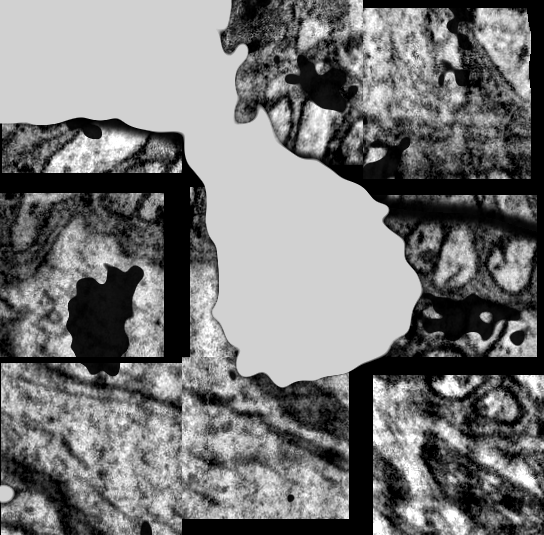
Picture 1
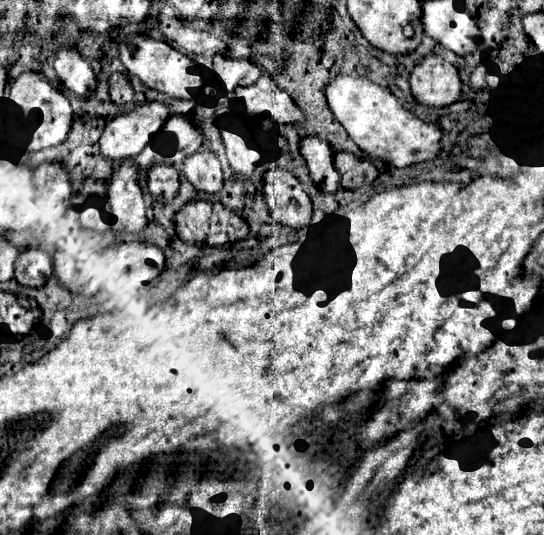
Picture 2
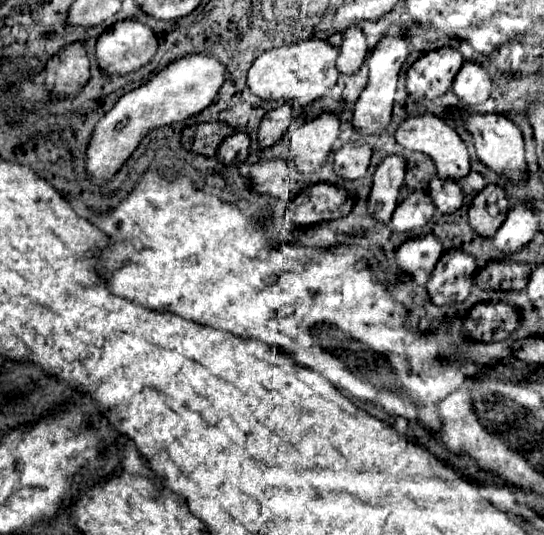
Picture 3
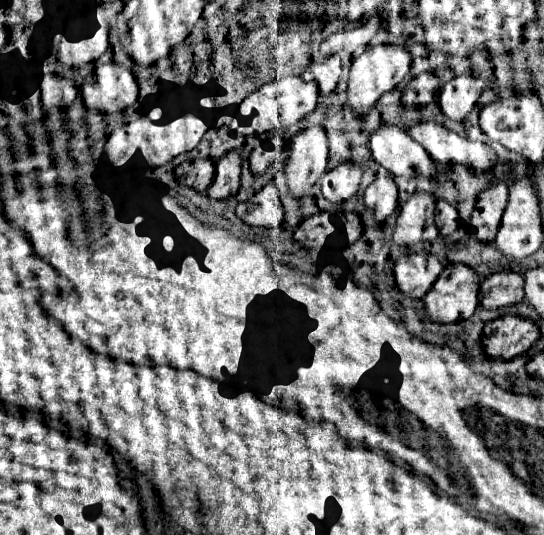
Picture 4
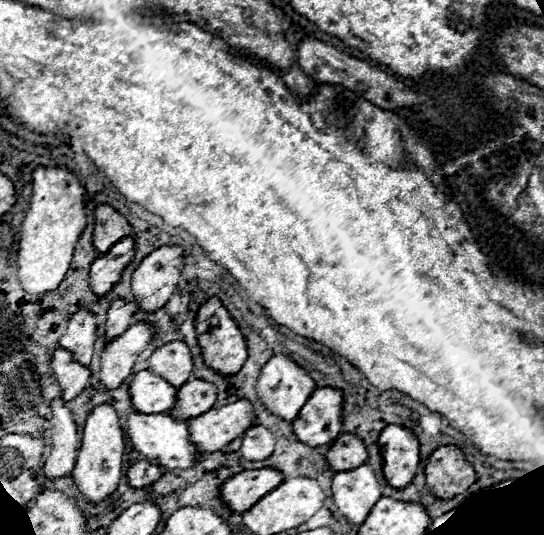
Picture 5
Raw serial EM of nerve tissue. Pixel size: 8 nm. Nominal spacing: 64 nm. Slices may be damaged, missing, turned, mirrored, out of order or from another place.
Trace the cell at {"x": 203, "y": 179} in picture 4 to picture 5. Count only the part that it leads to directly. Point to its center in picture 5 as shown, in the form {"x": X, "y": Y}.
{"x": 111, "y": 228}

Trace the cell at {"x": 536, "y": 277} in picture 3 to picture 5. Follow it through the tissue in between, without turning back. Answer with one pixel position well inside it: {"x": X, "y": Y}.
{"x": 354, "y": 493}

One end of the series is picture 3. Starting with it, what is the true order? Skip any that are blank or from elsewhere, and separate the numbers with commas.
3, 1, 4, 2, 5

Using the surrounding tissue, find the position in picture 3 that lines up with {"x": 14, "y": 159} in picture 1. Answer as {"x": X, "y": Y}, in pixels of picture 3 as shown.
{"x": 84, "y": 91}

